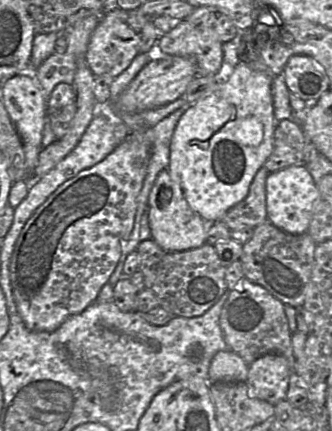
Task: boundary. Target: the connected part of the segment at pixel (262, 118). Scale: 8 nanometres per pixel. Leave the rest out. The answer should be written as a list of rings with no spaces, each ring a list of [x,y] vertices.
[[[239,62],[234,71],[218,83],[217,89],[192,103],[179,119],[170,144],[168,171],[180,185],[193,211],[207,223],[219,221],[234,205],[246,198],[257,171],[265,164],[274,148],[274,117],[271,85],[273,77]]]

